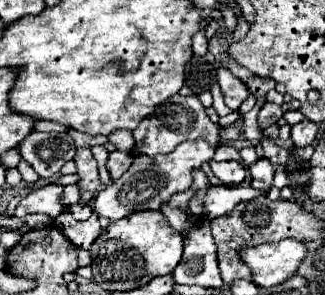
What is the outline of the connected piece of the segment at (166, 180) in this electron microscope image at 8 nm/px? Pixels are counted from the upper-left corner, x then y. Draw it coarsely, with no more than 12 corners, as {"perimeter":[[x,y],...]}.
{"perimeter":[[204,139],[136,155],[92,209],[118,221],[160,209],[214,157]]}

